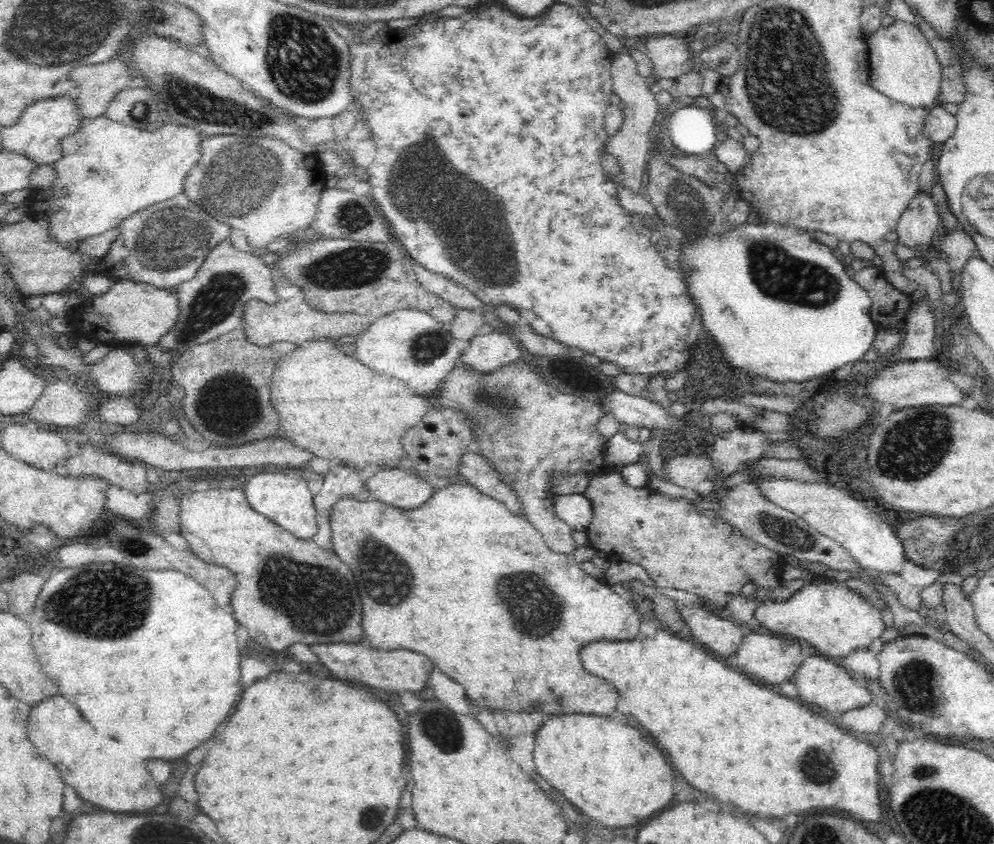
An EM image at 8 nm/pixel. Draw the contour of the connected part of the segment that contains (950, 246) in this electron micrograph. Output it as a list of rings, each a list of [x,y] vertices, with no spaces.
[[[957,228],[954,232],[947,233],[940,243],[937,243],[940,252],[948,256],[948,264],[954,274],[960,274],[965,262],[970,257],[978,255],[976,239],[966,233],[962,228]]]

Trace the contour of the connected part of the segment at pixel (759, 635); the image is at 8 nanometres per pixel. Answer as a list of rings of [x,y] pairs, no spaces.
[[[763,630],[753,631],[744,636],[742,644],[736,650],[736,664],[744,666],[744,668],[737,668],[737,670],[748,675],[762,686],[782,684],[792,681],[794,673],[804,661],[804,658],[800,658],[800,656],[802,656],[802,650],[794,639],[778,637],[778,635]]]

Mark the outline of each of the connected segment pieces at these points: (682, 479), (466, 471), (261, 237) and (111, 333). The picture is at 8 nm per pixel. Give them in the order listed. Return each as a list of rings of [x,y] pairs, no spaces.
[[[700,455],[674,456],[664,464],[664,472],[677,488],[690,488],[702,497],[714,490],[720,478],[711,459]]]
[[[466,452],[462,456],[462,464],[458,466],[458,473],[467,483],[479,488],[479,492],[494,496],[502,504],[508,507],[510,512],[517,516],[524,515],[522,501],[518,499],[518,494],[508,483],[504,483],[498,475],[496,466],[486,460],[482,455],[474,452]]]
[[[211,136],[205,137],[199,146],[201,156],[189,170],[183,182],[183,193],[196,205],[200,204],[216,220],[242,230],[252,248],[264,248],[268,244],[296,232],[311,231],[316,220],[320,197],[329,185],[329,177],[320,166],[314,153],[296,152],[283,140],[270,137]]]
[[[118,281],[117,283],[114,283],[104,294],[88,298],[88,303],[86,305],[83,305],[82,307],[79,307],[78,309],[78,322],[76,322],[74,325],[78,328],[84,328],[84,325],[88,329],[91,329],[92,334],[94,334],[94,340],[97,343],[100,344],[108,344],[112,343],[113,340],[117,340],[118,342],[126,341],[131,342],[137,346],[143,346],[143,347],[154,347],[155,345],[160,342],[160,338],[164,336],[175,324],[179,317],[179,306],[178,306],[178,297],[177,293],[175,291],[170,291],[168,289],[163,288],[156,288],[154,285],[149,285],[146,283],[136,283],[133,281]]]

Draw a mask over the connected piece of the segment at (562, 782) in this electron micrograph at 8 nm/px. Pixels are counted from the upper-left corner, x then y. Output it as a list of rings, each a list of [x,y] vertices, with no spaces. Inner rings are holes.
[[[550,716],[535,736],[533,761],[548,789],[554,787],[583,814],[606,828],[637,828],[658,810],[672,806],[672,766],[640,730],[620,726],[611,716]]]

